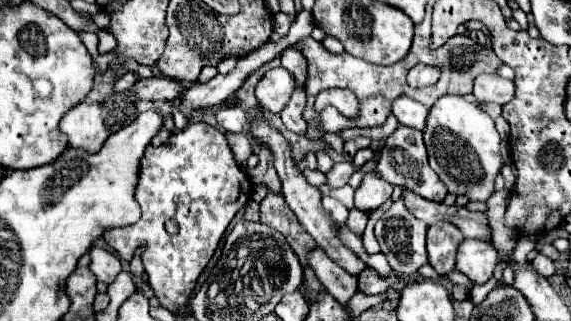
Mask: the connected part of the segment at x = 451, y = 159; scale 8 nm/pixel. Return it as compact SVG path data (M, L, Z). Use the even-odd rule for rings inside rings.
M458 95L438 99L428 115L424 143L430 157L430 167L452 195L466 195L470 201L486 201L494 193L494 179L500 173L504 159L500 155L500 135L494 119Z

